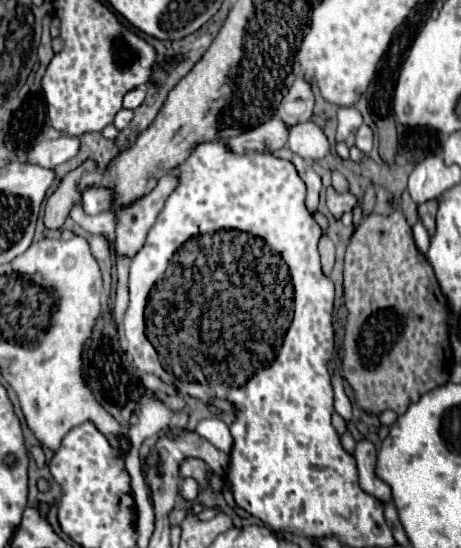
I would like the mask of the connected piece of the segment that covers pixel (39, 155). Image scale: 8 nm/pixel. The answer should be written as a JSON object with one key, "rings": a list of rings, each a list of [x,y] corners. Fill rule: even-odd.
{"rings":[[[60,136],[56,140],[42,140],[28,152],[28,160],[44,168],[54,168],[74,158],[80,152],[80,146],[82,146],[80,138],[72,138],[72,136]]]}

